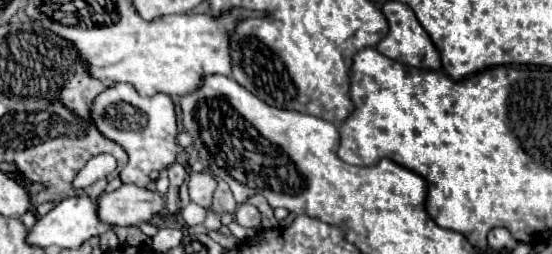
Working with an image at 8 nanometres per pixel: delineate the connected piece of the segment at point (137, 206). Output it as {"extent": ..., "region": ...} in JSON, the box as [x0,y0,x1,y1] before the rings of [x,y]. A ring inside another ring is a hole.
{"extent":[96,185,164,225],"region":[[[122,185],[96,199],[98,219],[108,225],[140,225],[164,209],[164,197],[136,185]]]}

